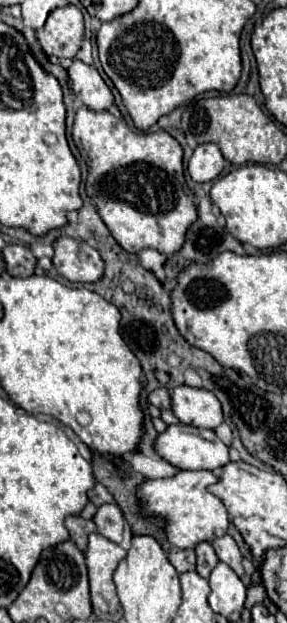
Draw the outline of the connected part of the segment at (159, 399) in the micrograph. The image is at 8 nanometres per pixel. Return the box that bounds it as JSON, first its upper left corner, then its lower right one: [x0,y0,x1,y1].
[147,387,171,409]

